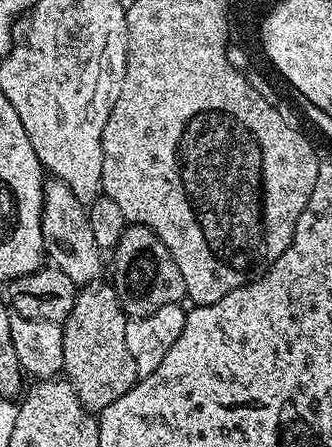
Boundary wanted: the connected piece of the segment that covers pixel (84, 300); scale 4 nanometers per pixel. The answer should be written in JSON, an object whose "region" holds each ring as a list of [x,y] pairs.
{"region":[[[114,285],[84,286],[75,295],[73,312],[63,327],[63,368],[66,381],[77,392],[86,410],[98,412],[109,408],[113,400],[121,400],[139,381],[141,375],[133,355],[125,344],[125,328],[129,321],[121,308]]]}

